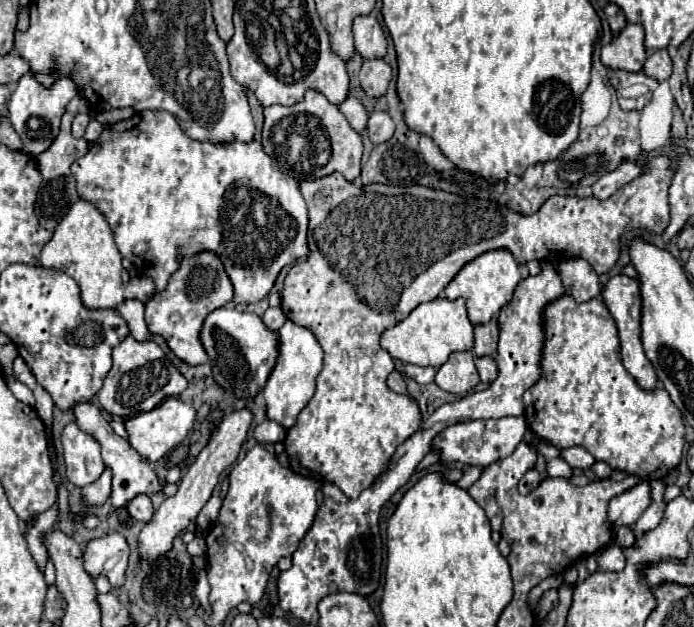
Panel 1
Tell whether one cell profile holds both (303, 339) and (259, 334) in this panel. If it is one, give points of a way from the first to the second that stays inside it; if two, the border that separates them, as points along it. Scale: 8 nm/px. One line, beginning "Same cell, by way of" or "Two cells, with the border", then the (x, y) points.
Two cells, with the border (261, 394), (277, 363), (279, 355), (278, 331)

